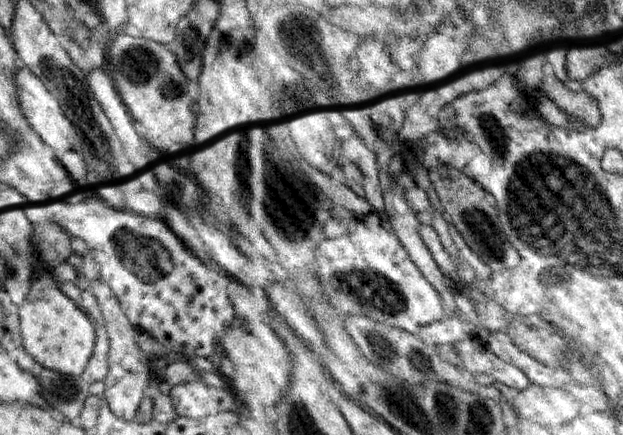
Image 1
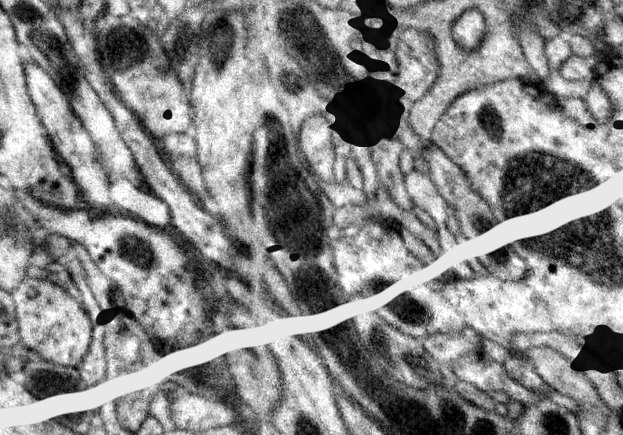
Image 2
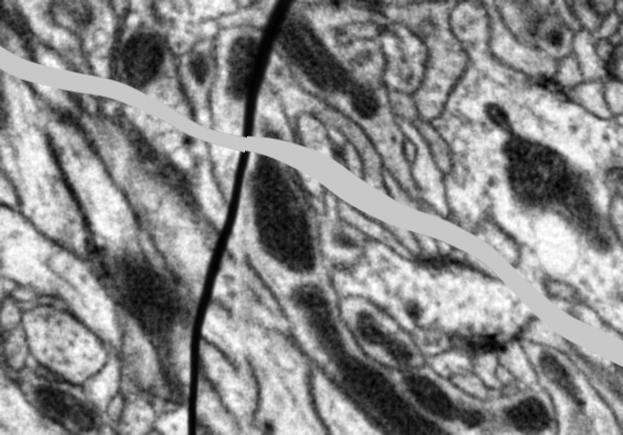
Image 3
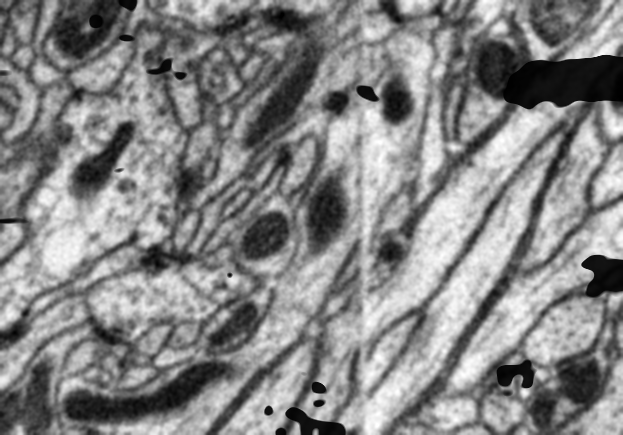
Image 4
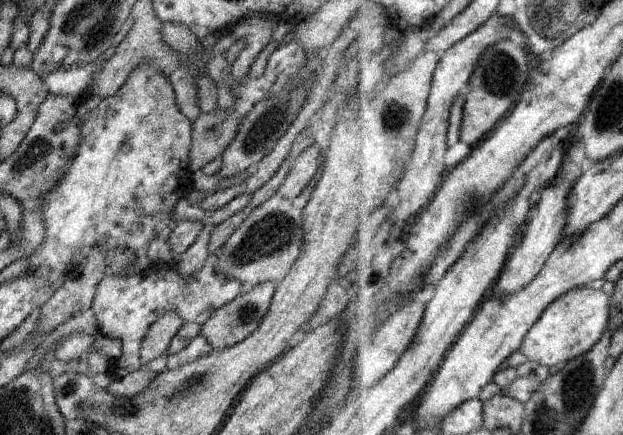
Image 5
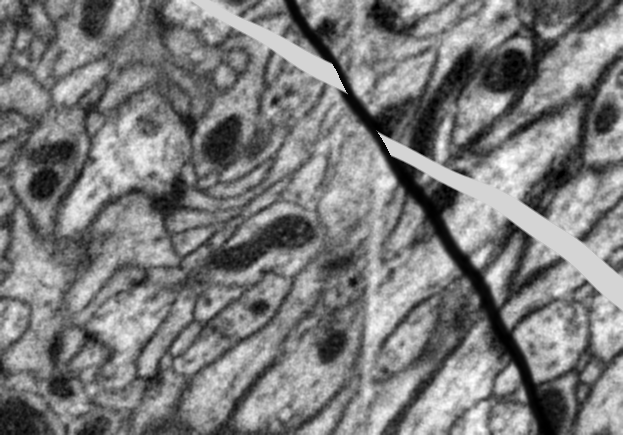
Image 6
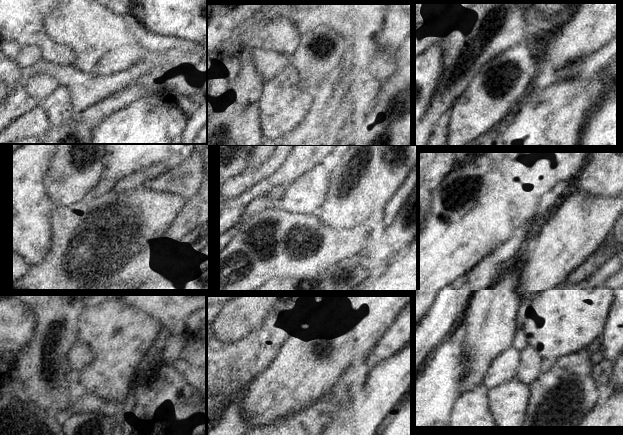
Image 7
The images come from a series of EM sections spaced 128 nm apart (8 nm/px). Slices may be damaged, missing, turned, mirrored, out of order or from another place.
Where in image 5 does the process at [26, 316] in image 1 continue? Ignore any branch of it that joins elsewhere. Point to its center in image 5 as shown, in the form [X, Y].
[576, 324]

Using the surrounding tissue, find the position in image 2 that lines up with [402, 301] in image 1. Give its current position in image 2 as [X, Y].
[407, 314]

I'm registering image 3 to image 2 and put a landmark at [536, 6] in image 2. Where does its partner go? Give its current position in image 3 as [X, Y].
[539, 1]

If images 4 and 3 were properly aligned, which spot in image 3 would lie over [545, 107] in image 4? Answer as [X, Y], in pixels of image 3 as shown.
[81, 118]

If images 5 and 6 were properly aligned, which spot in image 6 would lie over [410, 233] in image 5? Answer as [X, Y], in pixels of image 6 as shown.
[422, 231]

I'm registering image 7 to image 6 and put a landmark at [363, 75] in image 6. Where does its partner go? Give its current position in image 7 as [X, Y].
[367, 79]

